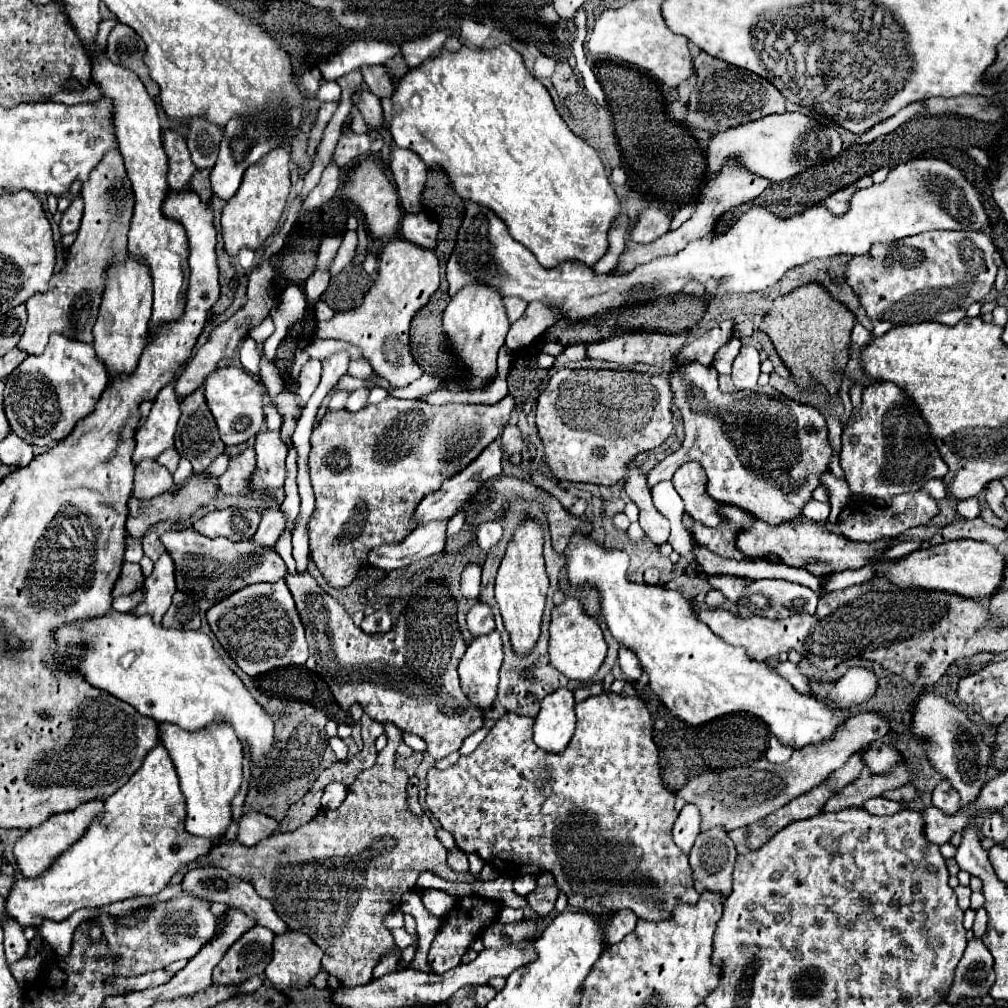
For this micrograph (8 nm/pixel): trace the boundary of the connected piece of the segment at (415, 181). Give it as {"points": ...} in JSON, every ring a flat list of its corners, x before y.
{"points":[[391,141,391,175,397,185,399,201,405,211,425,211,421,207,421,191,425,189,427,165,409,149,401,149]]}

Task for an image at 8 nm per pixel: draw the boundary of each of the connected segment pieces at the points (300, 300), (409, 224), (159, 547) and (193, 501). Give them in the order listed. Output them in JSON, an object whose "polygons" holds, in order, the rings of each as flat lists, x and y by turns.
{"polygons":[[[289,285,279,295,275,307,271,309,271,319,275,323,275,333,263,345,263,351,269,359,275,359,275,349,279,347,281,339,285,337,285,333,291,325,295,325,297,321,303,319,305,309,307,309,307,299,305,299,305,293,301,291,301,287]],[[407,213,401,221,399,231,407,241,425,249,435,249,439,223,429,213,419,213,419,215]],[[149,531,149,533,143,537,143,551,145,551,145,555,147,555,149,559,153,559,153,561,157,561,159,555,165,553,165,547,163,547,163,543,159,541,159,537,157,537,155,531]],[[191,473,187,483,177,489,177,491,165,491,153,499,137,499,131,497,129,499,129,517,127,517,127,531,131,537,143,537,155,523,159,521,171,521,171,523,183,523,187,519,191,519,191,515,195,515,199,509,207,507,209,503,213,503,217,499,219,493,219,481,215,477,209,477,205,473]]]}

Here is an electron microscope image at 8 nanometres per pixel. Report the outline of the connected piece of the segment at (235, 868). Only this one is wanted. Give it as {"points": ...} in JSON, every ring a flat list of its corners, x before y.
{"points":[[385,721,383,727,389,737,387,747,379,753,377,763,371,769,365,769,355,777,353,785,347,789,345,801,337,809,321,809,309,823,301,825,299,829,273,835,253,847,245,847,239,841,219,843,201,855,201,859,187,863,177,871,187,873,191,869,215,867,227,869,231,875,247,879,263,899,273,903,277,915,293,931,309,935,323,949,323,969,337,977,341,987,357,987,373,979,371,971,377,965,377,959,395,945,389,929,381,925,381,917,399,905,405,891,415,889,415,881,421,871,433,871,449,881,469,883,477,879,477,875,471,873,451,871,447,865,447,849,437,839,437,829,431,819,427,815,415,817,407,811,405,801,409,775,393,767,393,757,397,745,401,743,401,729,389,721]]}

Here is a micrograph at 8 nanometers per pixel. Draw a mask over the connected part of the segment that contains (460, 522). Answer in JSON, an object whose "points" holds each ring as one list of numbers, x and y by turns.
{"points":[[463,510,458,511,449,521,447,538,450,538,454,534,458,533,465,524,465,512]]}

